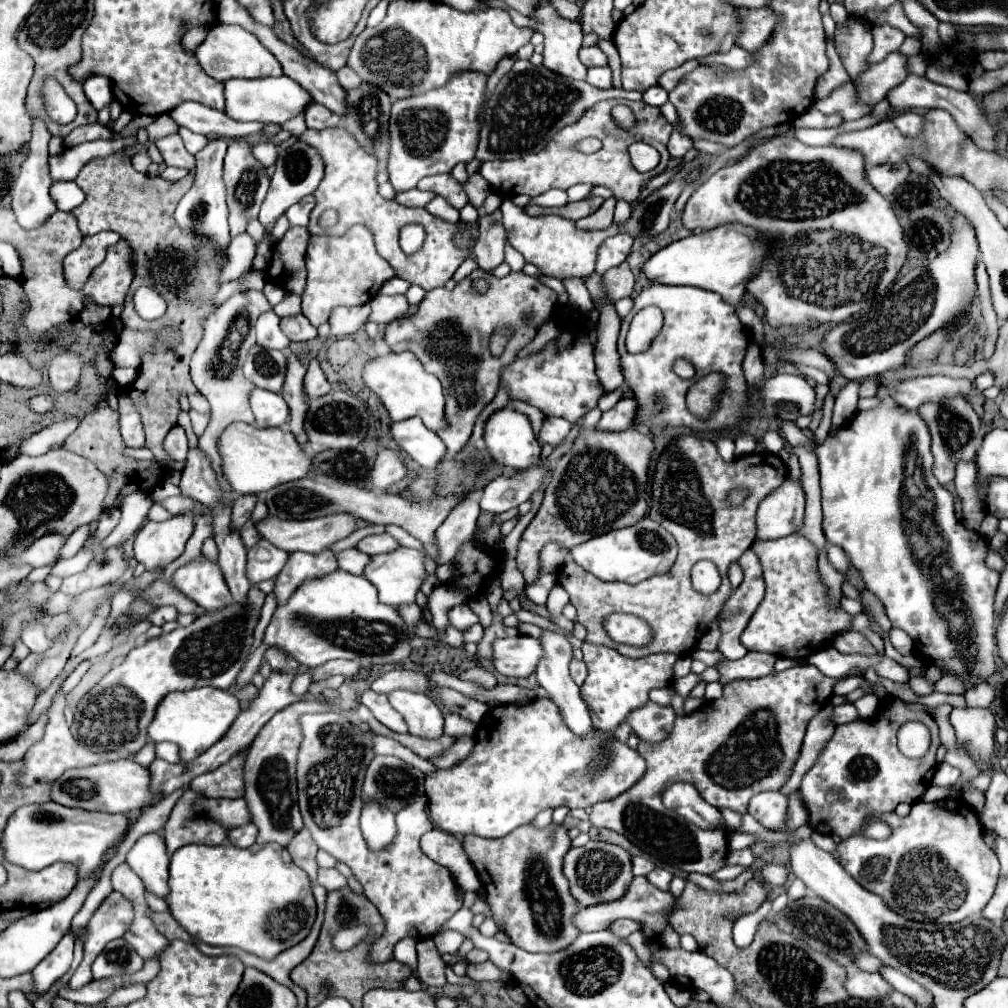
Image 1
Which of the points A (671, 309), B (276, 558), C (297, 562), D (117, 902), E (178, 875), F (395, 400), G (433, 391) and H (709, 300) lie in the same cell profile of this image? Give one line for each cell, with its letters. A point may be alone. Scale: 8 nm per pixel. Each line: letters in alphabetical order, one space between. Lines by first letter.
A H
B
C
D
E
F G

